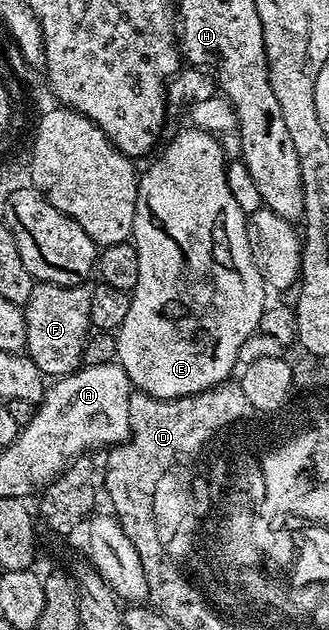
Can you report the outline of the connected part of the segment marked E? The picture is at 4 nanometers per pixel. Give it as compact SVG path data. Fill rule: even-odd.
M196 129L181 131L174 137L173 143L165 147L165 152L150 165L146 171L140 172L137 180L137 204L135 205L135 225L131 242L139 253L139 281L131 293L131 302L127 309L127 321L115 332L117 340L116 362L126 370L132 386L139 391L145 391L156 399L183 399L188 395L198 395L228 380L233 374L233 366L238 366L241 358L241 346L258 330L260 319L267 308L265 294L267 288L261 280L259 269L253 260L251 245L249 244L249 228L247 216L239 209L239 201L229 188L229 172L227 170L227 158L221 148L222 141L216 134Z

